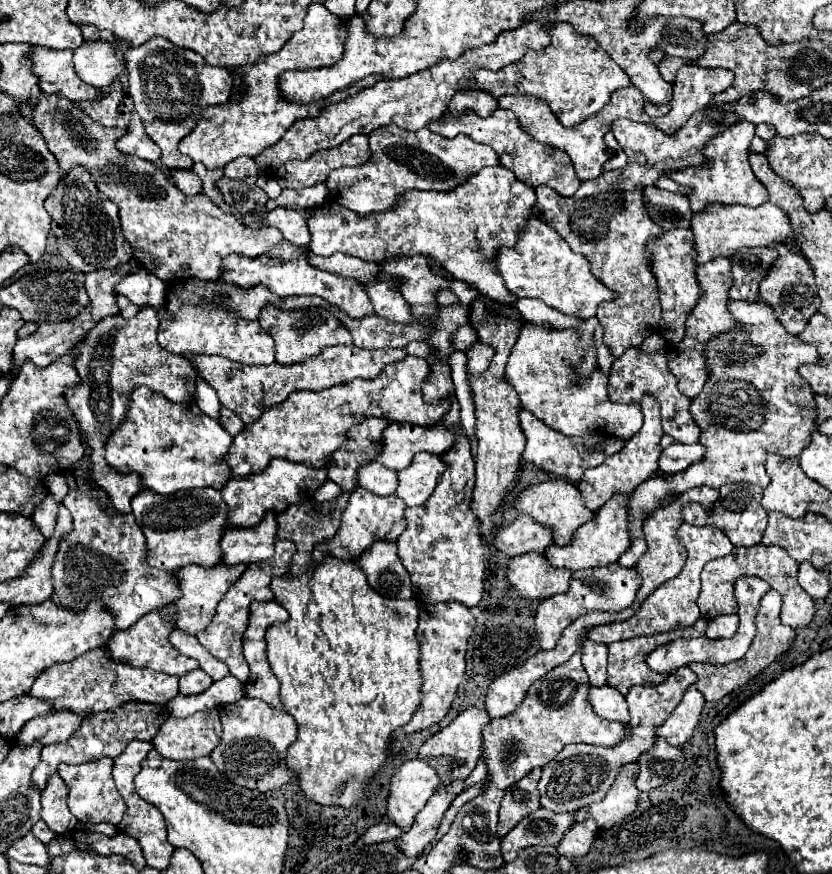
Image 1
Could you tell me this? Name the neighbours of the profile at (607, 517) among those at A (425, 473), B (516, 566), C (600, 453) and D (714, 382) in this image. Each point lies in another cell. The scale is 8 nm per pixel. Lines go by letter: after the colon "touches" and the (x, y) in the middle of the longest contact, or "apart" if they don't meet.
A: apart
B: touches (556, 567)
C: apart
D: touches (627, 530)

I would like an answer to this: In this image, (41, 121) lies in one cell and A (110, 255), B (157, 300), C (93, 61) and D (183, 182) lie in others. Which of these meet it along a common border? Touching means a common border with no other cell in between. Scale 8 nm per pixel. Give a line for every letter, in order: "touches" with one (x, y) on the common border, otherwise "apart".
A: touches (109, 199)
B: touches (154, 274)
C: apart
D: touches (183, 191)

